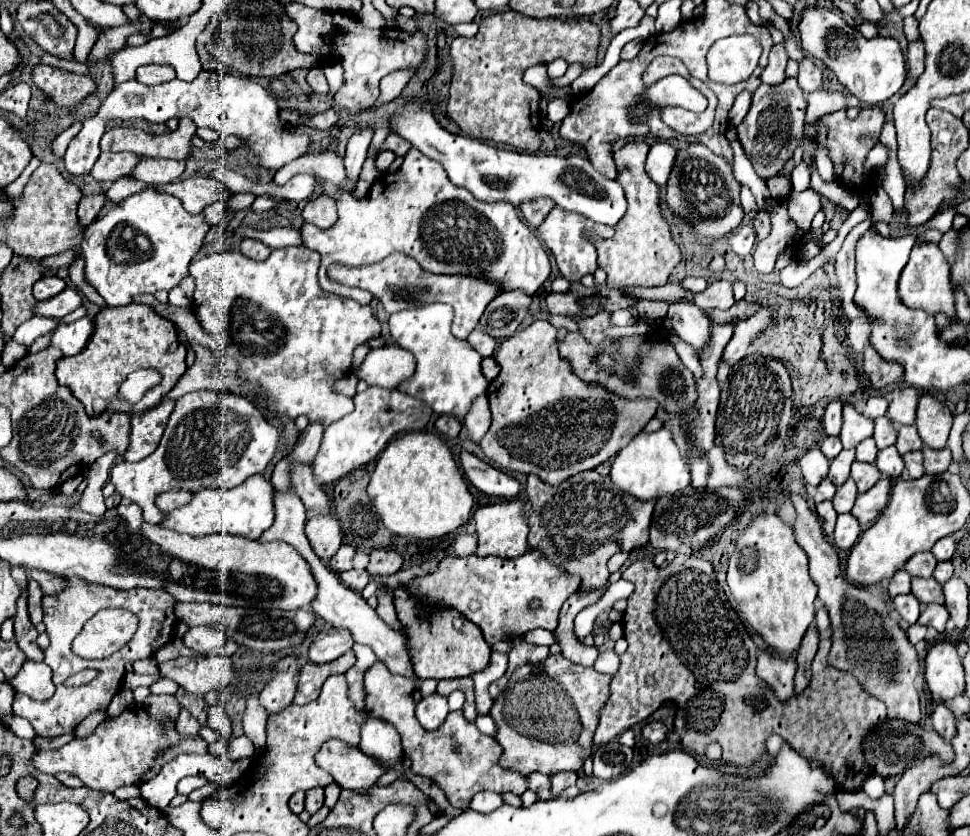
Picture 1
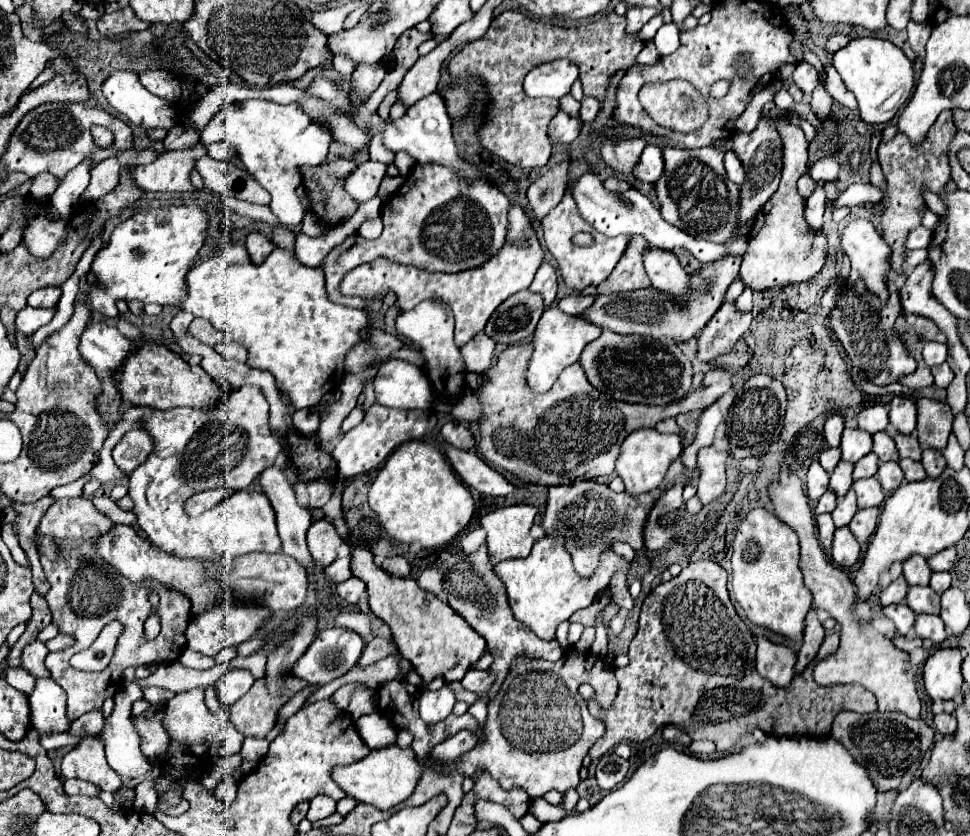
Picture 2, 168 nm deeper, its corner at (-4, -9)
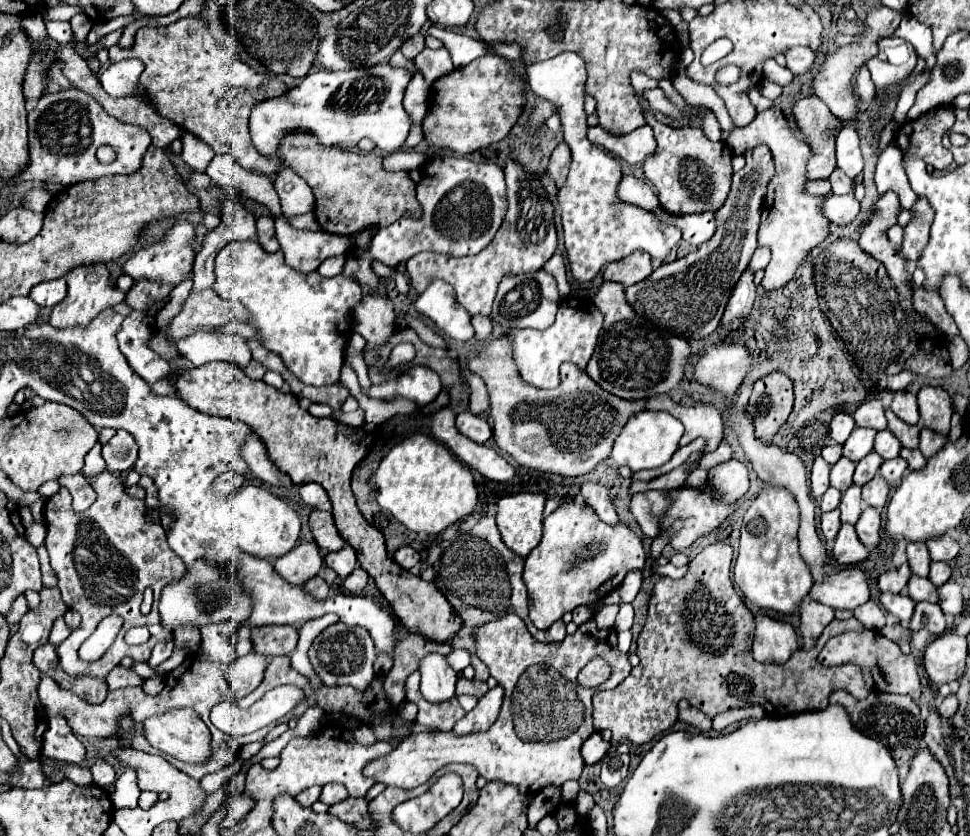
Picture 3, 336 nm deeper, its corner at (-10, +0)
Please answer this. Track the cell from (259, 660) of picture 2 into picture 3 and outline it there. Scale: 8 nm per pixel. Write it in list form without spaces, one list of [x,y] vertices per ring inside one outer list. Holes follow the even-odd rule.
[[[334,623],[330,627],[326,627],[310,645],[308,649],[308,657],[310,663],[314,667],[314,671],[320,675],[320,679],[324,681],[324,685],[350,685],[354,689],[358,689],[360,693],[368,691],[368,687],[374,681],[374,641],[370,637],[370,633],[364,627],[358,625],[346,625],[346,623]]]

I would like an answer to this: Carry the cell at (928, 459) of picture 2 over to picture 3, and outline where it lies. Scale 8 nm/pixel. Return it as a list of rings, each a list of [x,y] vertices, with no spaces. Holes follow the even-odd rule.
[[[930,429],[920,431],[920,451],[926,459],[934,457],[946,445],[946,441],[948,441],[948,437],[944,437],[936,431],[930,431]]]

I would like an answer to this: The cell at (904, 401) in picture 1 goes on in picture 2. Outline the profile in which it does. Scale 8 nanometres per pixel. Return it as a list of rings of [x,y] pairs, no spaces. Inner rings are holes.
[[[906,396],[892,398],[890,424],[902,434],[912,434],[916,430],[916,404],[912,398],[906,398]]]

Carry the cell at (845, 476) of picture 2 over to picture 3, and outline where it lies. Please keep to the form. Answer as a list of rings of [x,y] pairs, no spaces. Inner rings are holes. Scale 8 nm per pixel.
[[[842,457],[838,463],[834,463],[832,471],[830,471],[830,485],[838,491],[846,491],[852,485],[852,475],[854,475],[854,467],[856,463]]]

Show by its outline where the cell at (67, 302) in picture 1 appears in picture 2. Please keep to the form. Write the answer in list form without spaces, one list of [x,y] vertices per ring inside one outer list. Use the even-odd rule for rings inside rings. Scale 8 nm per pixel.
[[[26,306],[24,310],[20,310],[16,314],[16,332],[24,334],[24,336],[32,336],[40,326],[48,324],[52,320],[52,316],[56,314],[54,308],[46,310],[46,308],[32,308],[32,306]]]

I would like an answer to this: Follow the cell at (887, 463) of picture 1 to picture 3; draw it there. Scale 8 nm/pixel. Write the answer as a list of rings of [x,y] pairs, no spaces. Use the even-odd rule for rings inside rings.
[[[894,457],[894,459],[888,459],[882,463],[880,467],[880,475],[888,481],[888,483],[896,483],[902,479],[902,475],[906,473],[908,469],[908,463],[902,459],[902,457]]]

